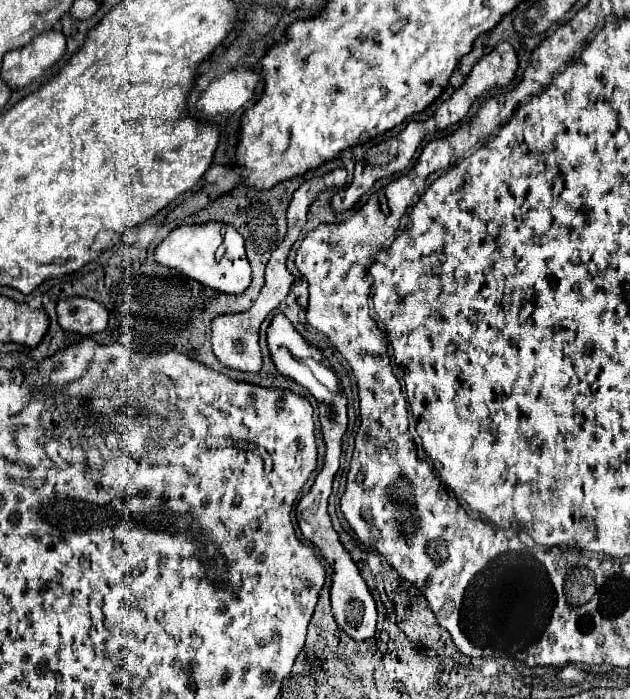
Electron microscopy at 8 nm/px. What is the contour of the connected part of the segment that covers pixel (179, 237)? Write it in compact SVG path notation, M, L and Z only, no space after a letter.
M220 223L182 225L174 229L156 247L156 263L178 269L186 277L204 283L204 263L208 263L208 255L216 255L216 243L220 243L222 235L220 229Z

